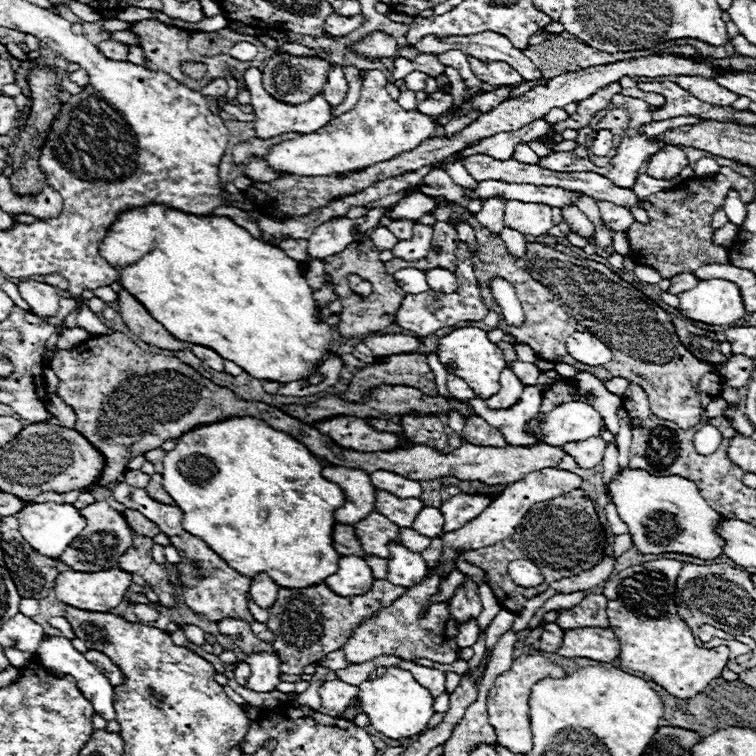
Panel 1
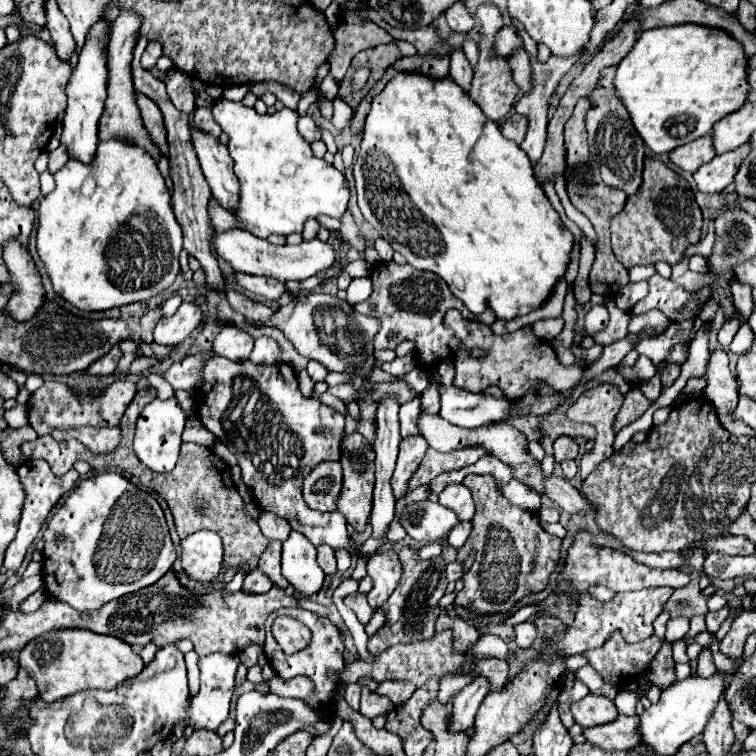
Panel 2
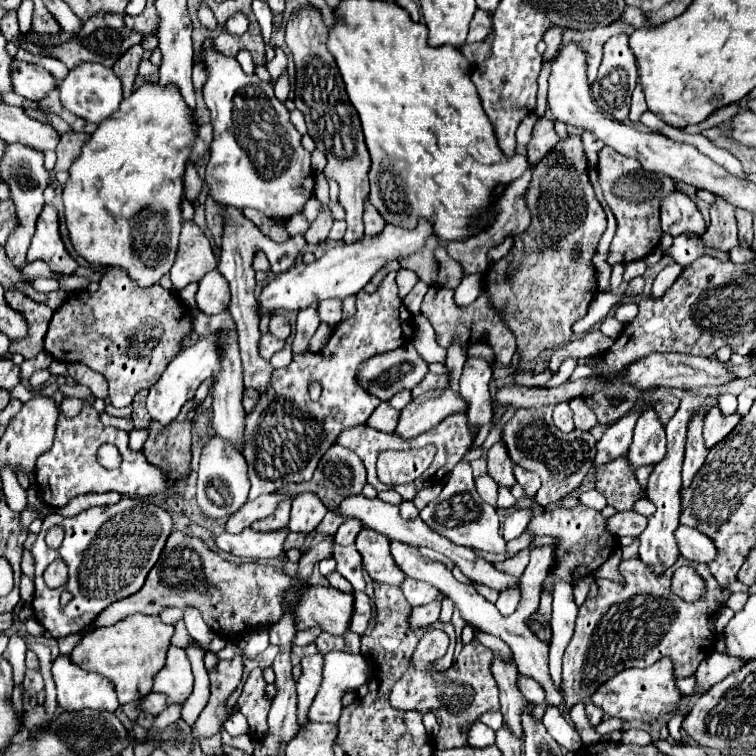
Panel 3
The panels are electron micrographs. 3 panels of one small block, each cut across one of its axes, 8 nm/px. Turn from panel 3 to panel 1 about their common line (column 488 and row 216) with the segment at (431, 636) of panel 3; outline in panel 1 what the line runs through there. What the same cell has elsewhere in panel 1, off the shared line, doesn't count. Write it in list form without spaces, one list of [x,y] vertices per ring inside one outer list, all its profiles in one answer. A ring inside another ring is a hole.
[[[720,168],[716,176],[704,178],[704,180],[684,180],[676,192],[664,190],[658,194],[648,196],[648,216],[650,224],[634,222],[632,228],[628,228],[630,238],[630,256],[636,264],[652,266],[660,272],[662,278],[674,278],[680,272],[694,272],[696,268],[704,264],[726,264],[728,262],[728,250],[712,244],[712,214],[718,206],[724,204],[728,188],[734,188],[740,194],[740,200],[748,204],[754,192],[754,184],[732,172],[730,168]]]

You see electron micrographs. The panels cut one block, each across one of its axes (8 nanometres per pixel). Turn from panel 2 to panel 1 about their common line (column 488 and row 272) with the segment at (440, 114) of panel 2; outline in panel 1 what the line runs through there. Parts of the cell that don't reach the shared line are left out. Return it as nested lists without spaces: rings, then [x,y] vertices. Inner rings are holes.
[[[158,204],[124,212],[108,228],[106,238],[100,242],[100,254],[120,272],[119,283],[178,340],[212,348],[224,360],[236,362],[260,380],[322,382],[318,368],[324,354],[332,350],[332,328],[316,312],[312,288],[306,282],[310,268],[307,262],[292,260],[280,248],[256,240],[224,216],[192,216]],[[314,336],[320,336],[322,346],[308,344]]]

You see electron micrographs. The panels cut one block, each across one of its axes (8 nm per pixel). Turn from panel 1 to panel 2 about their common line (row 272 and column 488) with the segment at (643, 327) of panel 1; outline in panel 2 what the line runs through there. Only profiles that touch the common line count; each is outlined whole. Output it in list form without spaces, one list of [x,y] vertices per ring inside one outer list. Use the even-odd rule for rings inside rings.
[[[470,474],[462,480],[462,484],[472,492],[476,514],[472,518],[472,532],[466,544],[458,550],[458,560],[462,562],[472,552],[476,558],[462,580],[464,588],[456,594],[454,604],[470,608],[480,616],[512,614],[522,598],[546,590],[550,574],[560,560],[562,542],[538,524],[534,512],[510,504],[498,490],[492,476]]]

